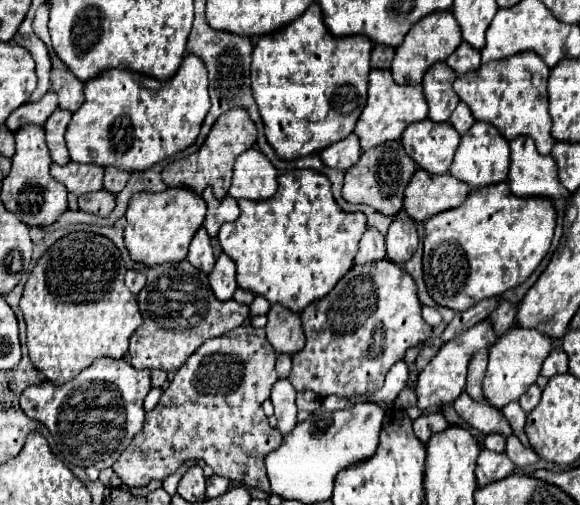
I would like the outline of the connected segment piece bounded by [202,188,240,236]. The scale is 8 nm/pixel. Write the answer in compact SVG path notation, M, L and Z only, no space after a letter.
M206 188L202 192L202 198L208 204L208 212L206 212L206 220L204 220L204 228L208 230L210 236L216 236L220 226L224 222L232 222L238 218L240 208L236 204L236 200L232 196L226 196L224 200L216 200L212 194L212 188Z

